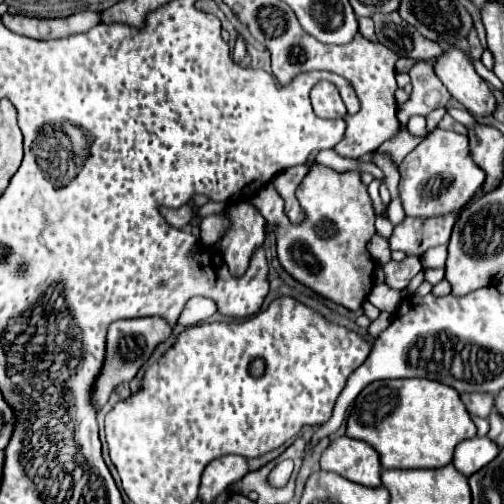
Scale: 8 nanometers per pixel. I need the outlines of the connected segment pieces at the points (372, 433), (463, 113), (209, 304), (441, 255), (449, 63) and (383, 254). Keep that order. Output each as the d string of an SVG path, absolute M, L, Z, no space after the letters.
M394 379L374 381L362 389L348 415L346 435L374 447L380 455L382 469L438 469L452 461L454 449L460 441L476 435L476 425L472 423L456 389L430 379Z
M448 107L446 109L456 121L460 121L462 125L466 125L466 127L470 127L470 125L474 125L474 117L466 111L466 109L454 109L454 107Z
M194 297L186 303L186 307L178 319L178 324L187 327L206 322L216 311L218 309L216 309L214 301L210 301L206 297Z
M444 245L434 247L434 249L426 251L420 259L422 259L422 265L424 265L424 267L444 267L444 261L446 261L446 247L444 247Z
M444 49L444 53L434 59L434 73L444 83L454 99L458 99L472 115L486 117L494 113L494 95L486 81L474 71L472 59L456 49Z
M374 235L372 241L368 243L368 251L372 253L372 257L376 257L376 261L380 265L384 265L386 261L390 261L390 247L388 247L388 241L380 235Z

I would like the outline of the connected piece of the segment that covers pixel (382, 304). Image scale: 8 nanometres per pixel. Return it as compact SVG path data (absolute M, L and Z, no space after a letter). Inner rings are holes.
M376 285L372 289L372 293L368 295L368 301L372 305L376 305L380 311L388 311L388 313L394 313L400 305L400 291L394 291L386 285Z

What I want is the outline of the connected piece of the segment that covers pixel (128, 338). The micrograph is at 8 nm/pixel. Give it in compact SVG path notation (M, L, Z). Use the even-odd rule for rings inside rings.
M142 317L142 319L124 319L124 321L116 321L110 325L108 329L108 343L106 343L106 363L104 369L96 381L94 387L94 395L92 401L96 405L106 405L112 389L118 383L124 381L132 381L134 375L138 373L138 369L142 367L142 363L152 355L154 347L164 341L168 335L172 333L172 327L168 325L166 319L162 317Z

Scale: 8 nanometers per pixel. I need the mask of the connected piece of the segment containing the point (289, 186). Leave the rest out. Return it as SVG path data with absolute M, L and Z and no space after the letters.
M290 167L290 169L286 169L284 173L278 173L278 175L274 177L274 187L276 187L276 191L280 193L280 197L286 201L288 217L290 217L294 223L300 223L300 219L302 219L300 209L294 207L294 191L296 191L296 187L300 185L300 181L306 177L308 171L310 171L310 167Z

